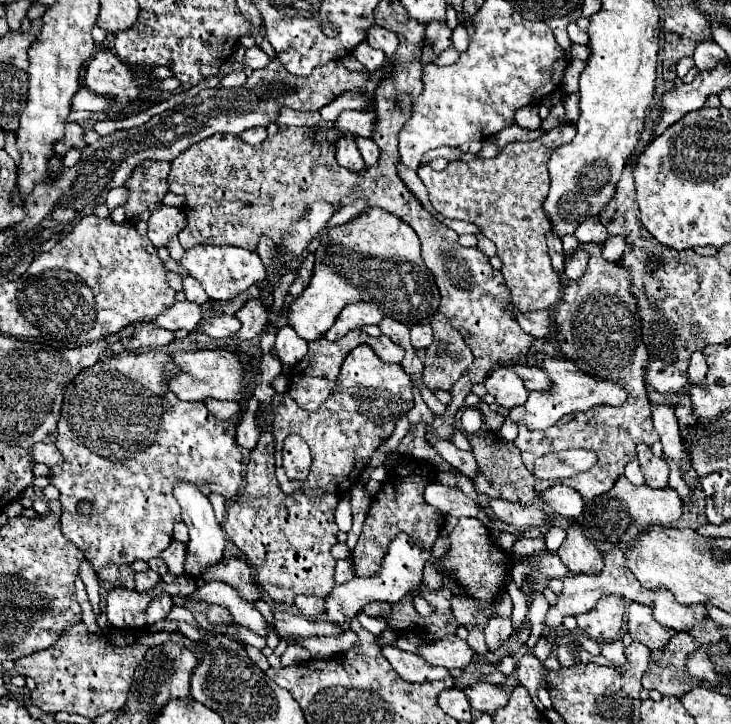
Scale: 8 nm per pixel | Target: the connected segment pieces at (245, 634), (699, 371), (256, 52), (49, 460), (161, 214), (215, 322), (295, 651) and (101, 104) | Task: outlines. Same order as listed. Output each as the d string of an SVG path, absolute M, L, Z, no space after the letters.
M236 626L236 640L242 642L242 644L256 646L256 648L264 648L266 646L266 638L258 638L256 634L252 634L250 630L246 630L242 626Z
M694 352L692 358L690 358L690 366L688 366L690 382L698 384L698 386L704 386L706 384L706 372L708 372L708 366L706 366L706 360L704 360L702 352Z
M252 46L252 48L246 50L244 62L246 62L252 70L256 70L256 68L264 68L264 66L270 62L270 58L268 58L258 46Z
M34 444L30 446L28 456L32 462L40 462L46 466L58 466L58 462L62 462L62 454L58 454L58 448L54 444Z
M162 204L158 210L152 212L152 216L148 220L148 238L152 240L152 244L156 248L166 246L170 242L170 238L180 234L180 230L184 226L186 226L184 212L180 208Z
M210 316L206 318L200 326L198 326L198 332L210 336L210 338L228 338L232 334L236 334L240 330L240 324L238 324L238 318L234 316Z
M288 646L288 650L280 656L280 666L294 666L308 658L310 658L310 652L306 652L302 646Z
M80 88L72 98L72 110L88 110L88 112L104 114L108 108L110 108L110 102L106 102L102 96L94 94L88 88Z

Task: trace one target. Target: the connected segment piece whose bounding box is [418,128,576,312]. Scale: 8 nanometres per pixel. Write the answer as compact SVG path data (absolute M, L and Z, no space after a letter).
M554 128L550 132L544 132L534 142L508 144L492 160L482 160L482 158L476 158L472 162L452 160L442 172L432 170L430 166L424 166L418 170L418 176L426 184L426 188L430 192L430 202L438 214L442 214L446 218L456 218L456 220L466 220L466 222L476 224L482 230L482 234L496 244L498 258L502 260L500 272L504 276L504 286L510 292L510 304L514 308L518 308L520 312L546 310L560 300L560 278L552 270L548 246L546 246L546 232L552 228L552 224L550 224L550 218L546 216L542 204L548 196L548 186L550 186L548 158L554 152L554 148L570 142L574 138L574 134L576 134L576 128Z

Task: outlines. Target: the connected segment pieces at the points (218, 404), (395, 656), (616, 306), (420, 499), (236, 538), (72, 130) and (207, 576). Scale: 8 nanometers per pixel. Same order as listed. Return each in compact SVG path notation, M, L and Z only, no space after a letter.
M206 398L204 400L206 408L220 420L230 420L232 416L236 416L240 412L240 404L238 402L230 402L230 400L216 400L216 398Z
M384 644L382 654L398 670L398 674L406 680L412 680L412 682L426 682L428 680L430 682L430 680L442 680L448 676L446 668L438 668L438 666L434 668L428 662L424 662L422 658L400 650L398 646Z
M578 244L578 248L586 250L590 254L590 260L588 260L586 274L578 282L568 282L564 286L562 300L554 306L552 320L556 324L554 334L558 340L558 348L560 348L560 354L564 358L570 358L580 372L586 372L586 374L592 374L592 376L604 378L604 380L614 380L616 384L626 388L626 402L624 402L624 406L594 406L588 412L568 414L568 416L560 418L556 422L556 426L552 426L548 430L528 430L526 424L518 424L520 434L514 444L520 448L524 466L530 472L534 468L534 460L548 452L560 452L560 450L568 450L568 448L584 448L584 450L596 452L598 462L588 472L580 472L572 478L558 480L558 482L564 482L564 486L574 488L584 500L590 500L590 498L596 498L598 494L604 494L610 486L614 486L618 476L624 474L624 466L636 458L634 450L636 450L638 442L654 444L654 442L660 442L660 436L650 422L650 402L648 402L646 378L644 378L646 368L648 368L648 352L642 342L642 324L640 324L640 316L638 316L638 304L630 290L630 286L632 286L630 272L626 268L622 268L618 262L608 262L606 258L602 258L600 244Z
M402 460L394 466L390 466L388 474L390 476L386 478L386 482L382 482L380 492L372 498L360 538L352 550L356 576L360 578L370 578L380 572L382 558L388 550L388 544L394 540L396 534L404 532L408 536L414 536L416 546L420 546L422 550L432 550L432 546L434 546L432 530L442 530L444 516L440 514L438 508L426 504L426 500L424 500L424 488L426 488L426 484L436 480L436 468L426 460L420 460L420 462Z
M270 426L262 432L256 448L250 452L250 462L244 472L244 486L238 490L236 498L228 504L224 532L230 540L244 552L258 574L258 582L268 592L268 596L276 602L294 602L294 596L306 594L324 598L334 588L334 566L336 560L330 554L330 548L338 542L338 526L334 522L334 508L338 506L338 496L324 494L318 500L310 500L306 494L296 492L294 496L282 494L278 480L274 476L274 436L270 434Z
M76 122L66 124L64 138L58 140L58 142L54 142L54 152L58 152L58 154L66 154L66 152L68 152L70 148L74 148L74 146L78 146L80 150L86 148L82 136L84 136L84 128L82 128L80 124L76 124Z
M232 556L228 560L222 560L214 566L204 568L202 570L202 580L204 582L210 582L210 580L226 582L240 592L242 600L246 600L250 604L256 604L262 598L252 568L246 564L246 560L242 560L238 556Z

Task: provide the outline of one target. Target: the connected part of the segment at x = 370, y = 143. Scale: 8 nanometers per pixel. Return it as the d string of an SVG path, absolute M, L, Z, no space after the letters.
M356 138L358 142L358 150L364 158L366 166L378 166L378 158L380 158L380 148L376 146L376 142L372 138Z

